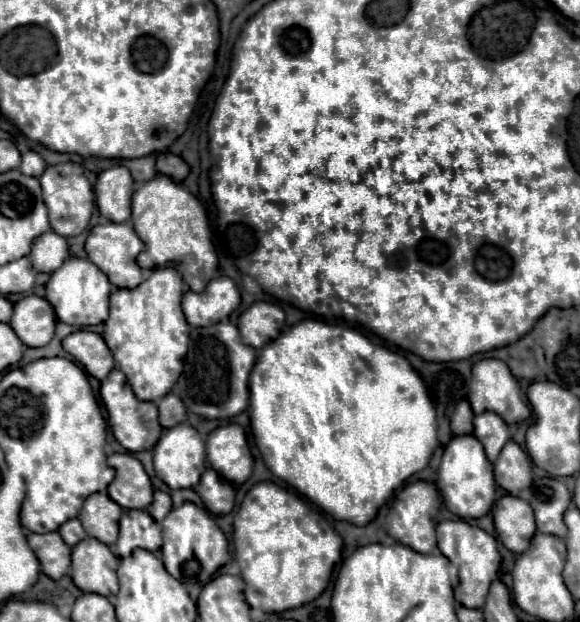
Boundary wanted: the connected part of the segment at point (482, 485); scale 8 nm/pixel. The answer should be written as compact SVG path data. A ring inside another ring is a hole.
M474 435L450 439L450 443L444 447L436 485L444 497L444 505L462 519L478 519L490 511L496 493L492 463L486 459L484 447L478 443L478 439L474 439Z

